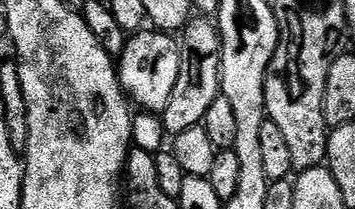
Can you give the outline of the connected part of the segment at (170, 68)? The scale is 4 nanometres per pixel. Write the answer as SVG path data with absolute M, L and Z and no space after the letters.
M139 30L129 37L121 56L117 57L118 81L122 90L143 113L161 114L172 98L180 75L179 41L171 33L157 30Z

